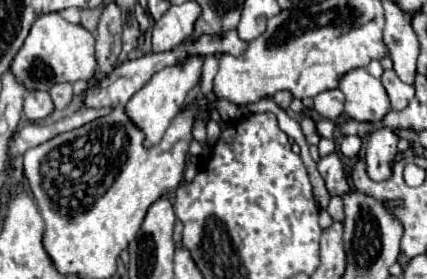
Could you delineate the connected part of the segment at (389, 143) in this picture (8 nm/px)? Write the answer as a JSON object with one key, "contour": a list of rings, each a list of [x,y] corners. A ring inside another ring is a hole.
{"contour":[[[379,129],[377,133],[369,135],[365,147],[365,165],[367,165],[367,175],[373,181],[385,181],[391,177],[391,169],[399,153],[397,141],[399,137],[391,129]]]}

